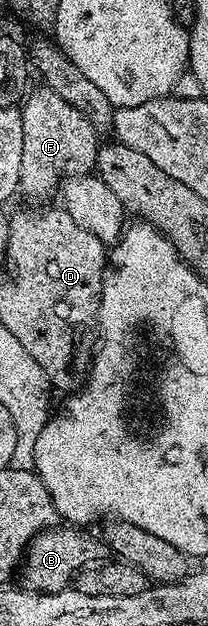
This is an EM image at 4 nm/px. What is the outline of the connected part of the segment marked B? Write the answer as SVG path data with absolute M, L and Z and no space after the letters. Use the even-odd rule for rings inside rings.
M55 526L41 532L26 547L26 555L20 565L21 587L32 592L63 592L71 587L75 576L84 568L105 561L108 549L101 539L89 536L78 526Z

